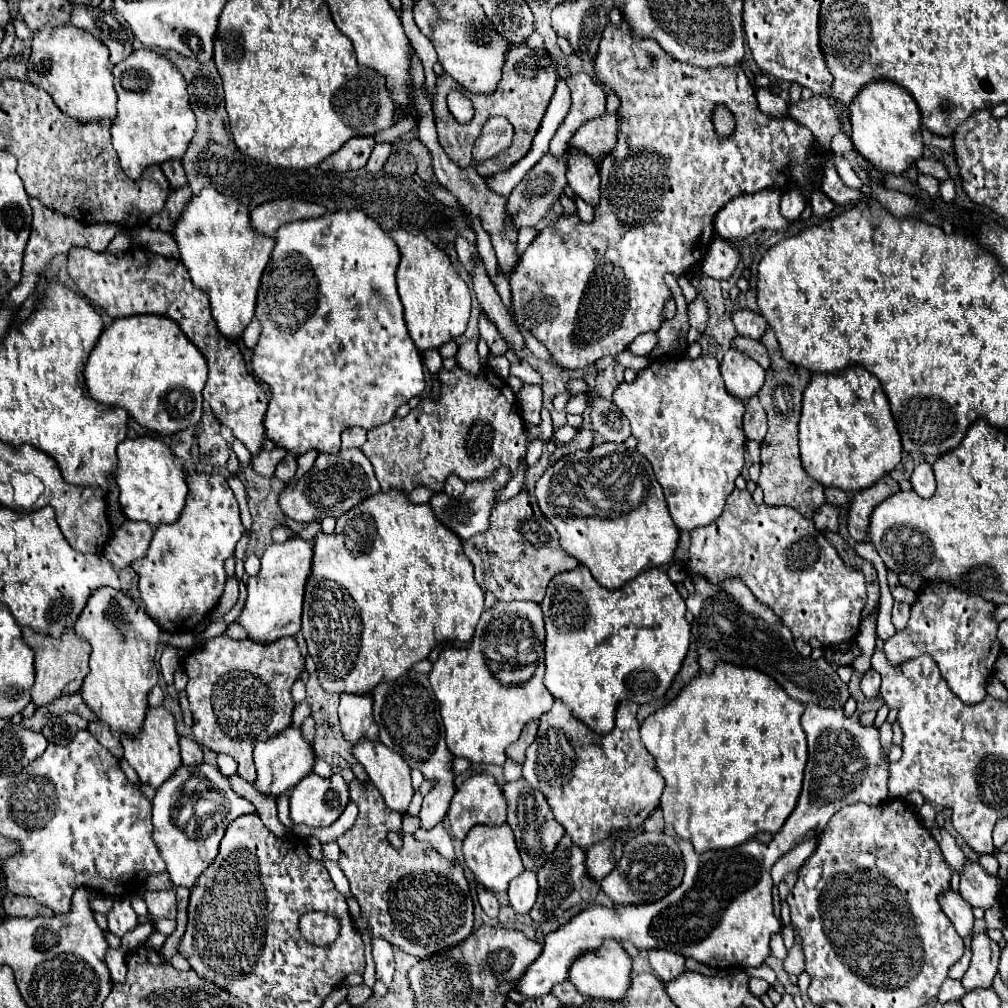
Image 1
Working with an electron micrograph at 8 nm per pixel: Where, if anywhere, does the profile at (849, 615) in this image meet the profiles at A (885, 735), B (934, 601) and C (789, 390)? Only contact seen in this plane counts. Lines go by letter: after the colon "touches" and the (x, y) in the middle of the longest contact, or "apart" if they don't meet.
A: apart
B: apart
C: touches (788, 506)

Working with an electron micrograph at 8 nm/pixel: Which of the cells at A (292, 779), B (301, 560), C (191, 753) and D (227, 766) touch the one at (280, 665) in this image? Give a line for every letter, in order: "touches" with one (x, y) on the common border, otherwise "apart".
A: touches (253, 748)
B: touches (271, 642)
C: touches (197, 742)
D: touches (231, 757)

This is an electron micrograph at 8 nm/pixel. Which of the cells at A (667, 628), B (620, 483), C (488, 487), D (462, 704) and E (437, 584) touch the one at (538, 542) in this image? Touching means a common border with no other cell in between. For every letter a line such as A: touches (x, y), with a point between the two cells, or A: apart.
A: touches (555, 576)
B: touches (555, 529)
C: touches (488, 525)
D: touches (519, 599)
E: touches (473, 567)

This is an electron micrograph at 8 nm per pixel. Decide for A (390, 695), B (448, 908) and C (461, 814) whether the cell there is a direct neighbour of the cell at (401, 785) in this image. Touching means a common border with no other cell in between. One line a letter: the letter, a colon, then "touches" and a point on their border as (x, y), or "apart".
A: touches (395, 752)
B: touches (384, 799)
C: apart

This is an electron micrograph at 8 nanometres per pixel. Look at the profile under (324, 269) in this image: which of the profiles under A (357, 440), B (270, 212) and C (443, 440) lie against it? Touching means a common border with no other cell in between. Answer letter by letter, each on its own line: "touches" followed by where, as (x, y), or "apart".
A: touches (350, 427)
B: touches (299, 220)
C: touches (382, 423)

